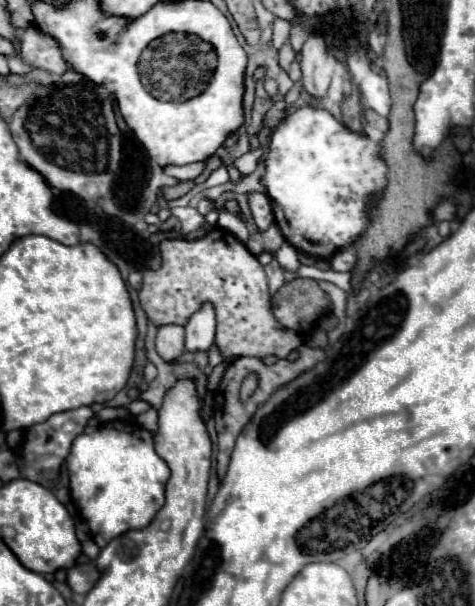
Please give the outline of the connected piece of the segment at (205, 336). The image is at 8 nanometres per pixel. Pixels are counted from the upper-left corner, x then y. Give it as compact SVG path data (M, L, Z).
M202 303L202 307L188 319L186 329L186 349L202 351L214 343L216 333L216 315L210 303Z

